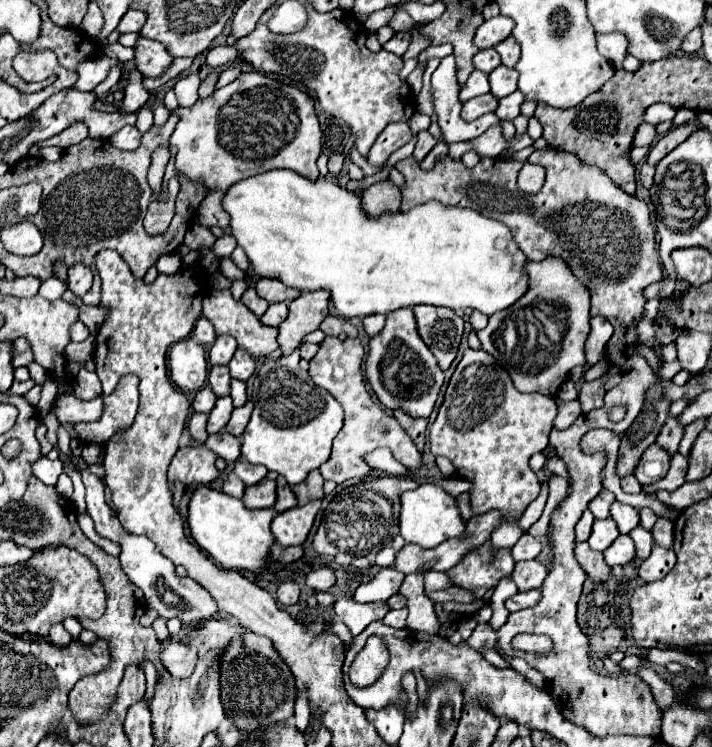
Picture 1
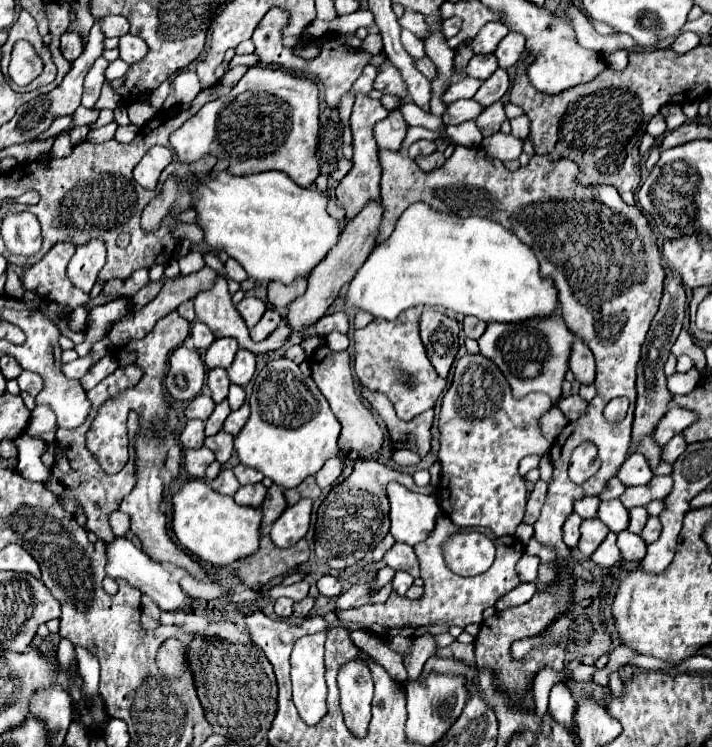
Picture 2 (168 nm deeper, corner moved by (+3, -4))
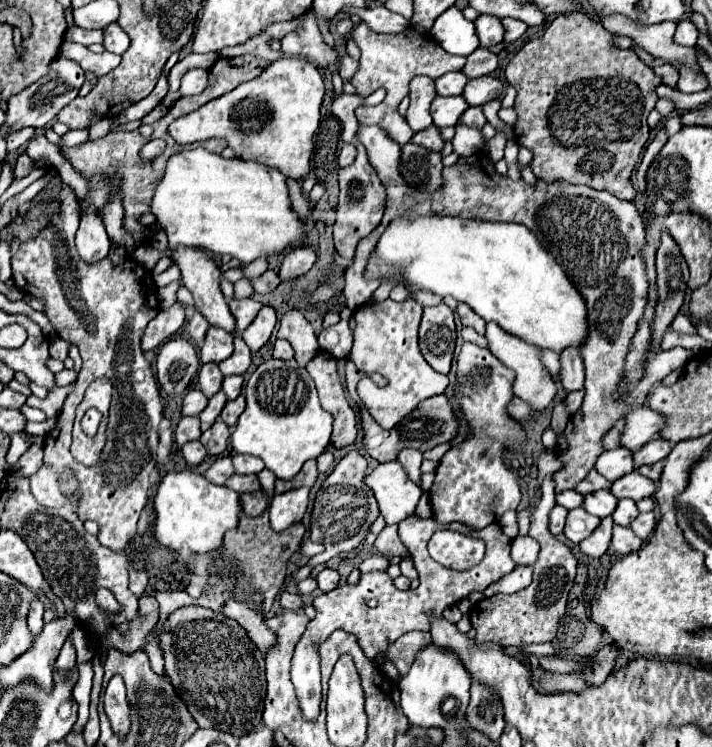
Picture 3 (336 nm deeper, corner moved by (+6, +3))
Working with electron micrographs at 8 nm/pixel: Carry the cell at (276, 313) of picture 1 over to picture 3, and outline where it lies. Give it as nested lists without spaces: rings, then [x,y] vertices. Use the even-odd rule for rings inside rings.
[[[262,307],[256,319],[250,323],[250,327],[242,333],[242,339],[246,341],[252,353],[256,353],[260,347],[268,343],[274,325],[276,325],[276,311],[272,307]]]

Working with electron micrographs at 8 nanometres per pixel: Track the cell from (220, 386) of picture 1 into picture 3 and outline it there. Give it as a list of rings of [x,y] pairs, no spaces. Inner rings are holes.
[[[206,363],[200,367],[200,373],[198,373],[198,385],[200,385],[200,391],[206,395],[206,397],[212,397],[220,391],[222,387],[222,379],[224,375],[220,373],[218,365],[216,363]]]

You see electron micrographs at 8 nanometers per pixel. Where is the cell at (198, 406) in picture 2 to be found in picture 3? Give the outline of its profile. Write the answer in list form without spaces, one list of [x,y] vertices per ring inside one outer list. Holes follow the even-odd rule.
[[[190,389],[182,401],[182,415],[200,415],[206,405],[208,399],[204,397],[204,393],[198,389]]]

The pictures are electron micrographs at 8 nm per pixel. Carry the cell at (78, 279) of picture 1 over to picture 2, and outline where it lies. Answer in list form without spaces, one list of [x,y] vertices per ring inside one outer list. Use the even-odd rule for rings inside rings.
[[[91,240],[89,244],[83,244],[75,250],[67,266],[67,276],[77,288],[89,292],[103,264],[105,264],[105,244],[101,240]]]

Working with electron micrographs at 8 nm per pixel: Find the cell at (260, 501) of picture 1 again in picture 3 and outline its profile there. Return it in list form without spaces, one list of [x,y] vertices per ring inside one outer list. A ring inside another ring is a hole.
[[[232,475],[230,481],[226,481],[226,487],[234,489],[236,493],[248,493],[248,491],[258,491],[260,483],[256,475]]]

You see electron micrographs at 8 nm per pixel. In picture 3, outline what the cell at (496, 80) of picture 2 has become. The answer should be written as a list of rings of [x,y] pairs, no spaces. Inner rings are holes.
[[[490,75],[478,77],[478,79],[470,79],[462,97],[466,99],[468,105],[484,105],[492,99],[498,99],[502,93],[502,83]]]

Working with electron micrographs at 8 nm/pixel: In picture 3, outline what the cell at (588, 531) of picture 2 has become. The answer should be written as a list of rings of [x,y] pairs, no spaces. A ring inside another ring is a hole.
[[[582,507],[568,511],[566,517],[566,527],[564,527],[564,535],[566,539],[570,539],[572,543],[580,543],[582,539],[586,539],[596,527],[600,525],[600,519],[586,513]]]

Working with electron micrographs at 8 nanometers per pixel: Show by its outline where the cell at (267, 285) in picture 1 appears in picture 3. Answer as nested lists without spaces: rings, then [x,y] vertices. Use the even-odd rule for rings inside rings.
[[[302,245],[302,247],[292,249],[284,257],[284,261],[282,261],[280,279],[282,281],[298,279],[300,275],[304,275],[304,273],[310,271],[310,267],[314,265],[314,261],[316,261],[316,249],[312,245]]]

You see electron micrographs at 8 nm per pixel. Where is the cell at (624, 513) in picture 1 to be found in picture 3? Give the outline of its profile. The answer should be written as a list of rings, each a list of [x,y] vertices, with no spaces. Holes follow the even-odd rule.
[[[600,489],[598,493],[584,495],[582,507],[584,507],[588,513],[596,515],[596,517],[606,517],[606,515],[610,515],[610,513],[614,511],[616,503],[618,503],[618,499],[616,499],[608,489],[606,489],[606,491]]]

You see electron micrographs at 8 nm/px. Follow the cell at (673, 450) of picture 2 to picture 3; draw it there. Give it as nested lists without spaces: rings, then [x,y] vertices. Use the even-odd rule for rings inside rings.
[[[656,439],[656,441],[648,441],[646,445],[642,445],[638,451],[632,453],[634,457],[634,467],[642,467],[642,465],[652,465],[664,457],[668,457],[672,449],[672,443],[664,441],[664,439]]]

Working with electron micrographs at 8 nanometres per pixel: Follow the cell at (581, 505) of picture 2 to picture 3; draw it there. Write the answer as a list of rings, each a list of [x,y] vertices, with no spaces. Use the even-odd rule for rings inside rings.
[[[562,491],[562,493],[556,493],[556,503],[570,511],[582,505],[582,495],[576,491]]]

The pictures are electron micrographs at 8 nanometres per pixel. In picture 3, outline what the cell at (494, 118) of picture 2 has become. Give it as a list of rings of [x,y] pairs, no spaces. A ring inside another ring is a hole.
[[[468,107],[468,109],[462,113],[462,117],[460,117],[458,123],[470,125],[470,127],[476,127],[476,129],[482,129],[484,123],[486,123],[486,117],[484,117],[484,113],[482,113],[482,107]]]

